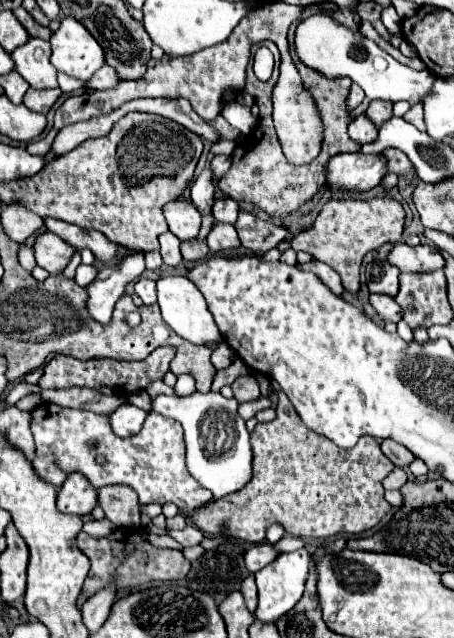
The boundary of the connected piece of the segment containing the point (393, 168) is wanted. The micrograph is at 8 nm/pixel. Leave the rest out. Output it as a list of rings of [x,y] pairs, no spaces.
[[[387,148],[387,150],[383,150],[383,156],[389,160],[389,162],[387,162],[387,172],[401,174],[401,176],[415,176],[413,164],[411,164],[409,158],[405,158],[405,154],[401,154],[399,150]]]

